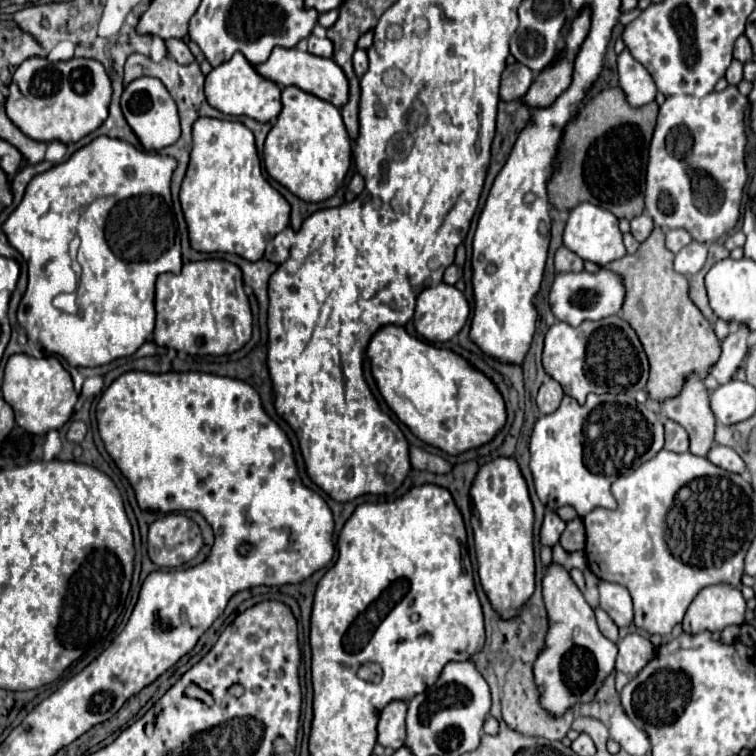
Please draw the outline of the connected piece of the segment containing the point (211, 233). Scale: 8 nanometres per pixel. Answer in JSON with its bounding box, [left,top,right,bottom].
[181,117,289,261]

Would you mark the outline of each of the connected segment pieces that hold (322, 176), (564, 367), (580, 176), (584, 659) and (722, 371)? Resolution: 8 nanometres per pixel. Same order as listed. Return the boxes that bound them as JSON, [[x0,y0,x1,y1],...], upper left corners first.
[[263,87,351,203],[543,317,649,403],[547,87,657,219],[533,563,617,715],[709,327,749,385]]

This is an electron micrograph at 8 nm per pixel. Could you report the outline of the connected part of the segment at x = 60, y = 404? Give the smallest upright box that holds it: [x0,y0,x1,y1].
[1,355,77,435]

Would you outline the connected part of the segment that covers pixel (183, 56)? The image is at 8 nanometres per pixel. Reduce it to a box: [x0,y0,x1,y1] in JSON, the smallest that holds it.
[165,39,193,65]

